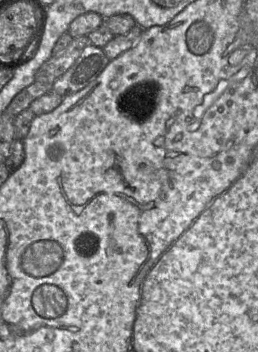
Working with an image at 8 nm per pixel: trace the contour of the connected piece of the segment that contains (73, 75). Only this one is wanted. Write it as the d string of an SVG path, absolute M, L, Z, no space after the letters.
M88 44L73 65L54 81L52 91L62 97L79 92L99 76L109 61L103 48Z

